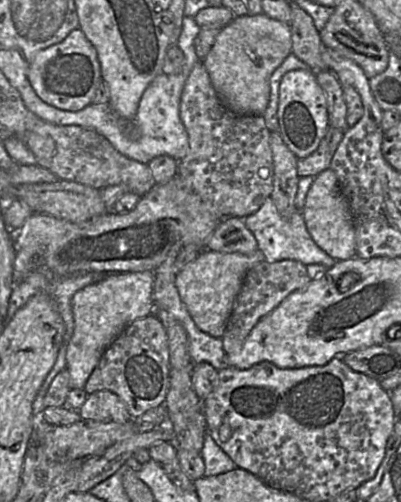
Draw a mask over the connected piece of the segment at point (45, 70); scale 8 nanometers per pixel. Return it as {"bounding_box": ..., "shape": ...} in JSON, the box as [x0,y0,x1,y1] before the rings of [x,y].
{"bounding_box":[28,28,102,112],"shape":[[[80,28],[60,43],[40,50],[28,69],[28,80],[38,97],[55,108],[76,112],[93,103],[102,81],[97,52]]]}

